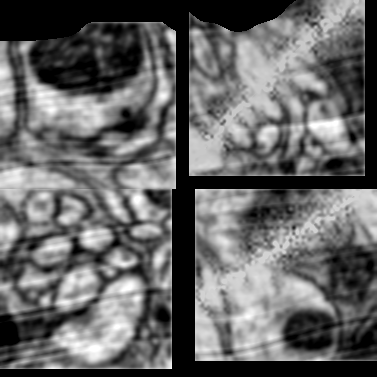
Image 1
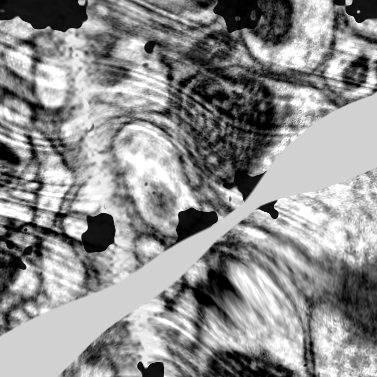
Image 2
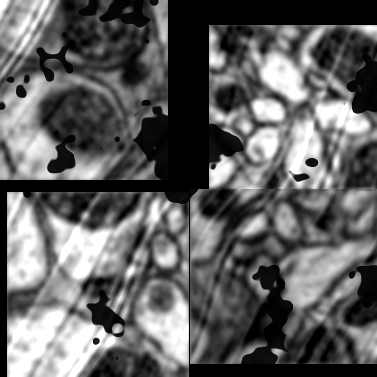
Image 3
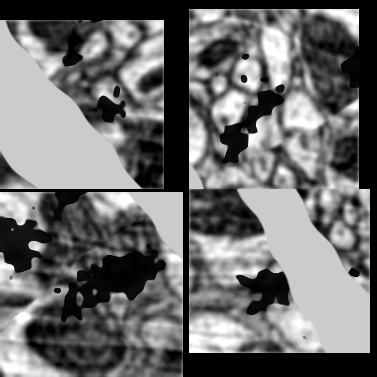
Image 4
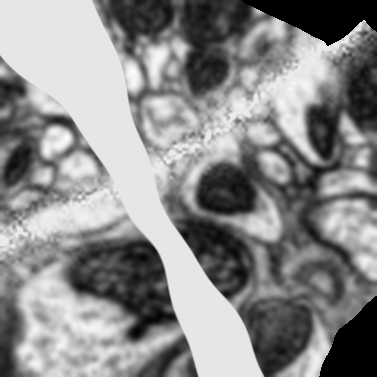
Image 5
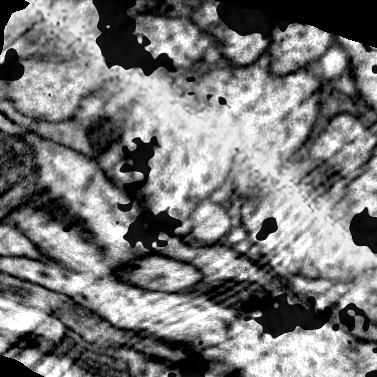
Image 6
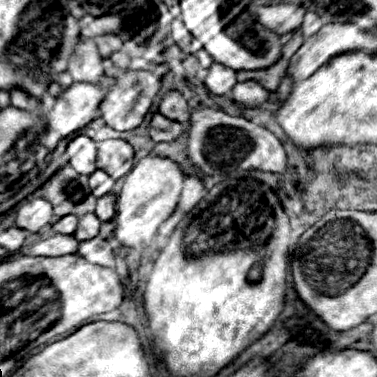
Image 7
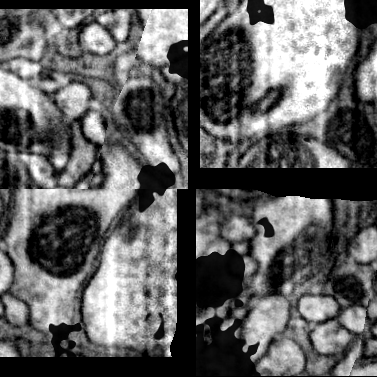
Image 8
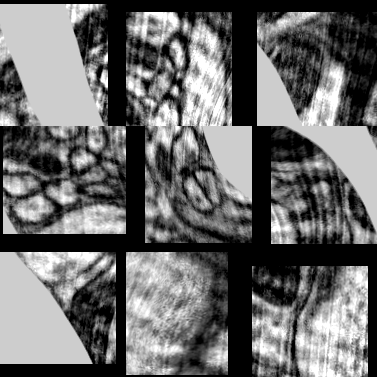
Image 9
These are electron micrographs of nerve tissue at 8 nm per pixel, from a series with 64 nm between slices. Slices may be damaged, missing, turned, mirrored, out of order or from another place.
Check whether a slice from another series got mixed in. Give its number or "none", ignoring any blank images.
6

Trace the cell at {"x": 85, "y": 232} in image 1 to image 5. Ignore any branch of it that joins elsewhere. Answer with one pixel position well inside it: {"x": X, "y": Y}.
{"x": 263, "y": 134}

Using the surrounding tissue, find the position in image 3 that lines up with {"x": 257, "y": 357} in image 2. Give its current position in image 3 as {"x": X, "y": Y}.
{"x": 101, "y": 216}

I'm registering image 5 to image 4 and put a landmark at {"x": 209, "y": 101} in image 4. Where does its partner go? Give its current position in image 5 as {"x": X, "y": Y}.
{"x": 50, "y": 187}

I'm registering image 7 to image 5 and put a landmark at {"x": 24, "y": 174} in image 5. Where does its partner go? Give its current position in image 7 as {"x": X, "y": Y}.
{"x": 85, "y": 189}

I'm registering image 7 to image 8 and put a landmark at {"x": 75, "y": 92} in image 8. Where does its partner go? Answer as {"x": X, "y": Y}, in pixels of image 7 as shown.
{"x": 216, "y": 79}

